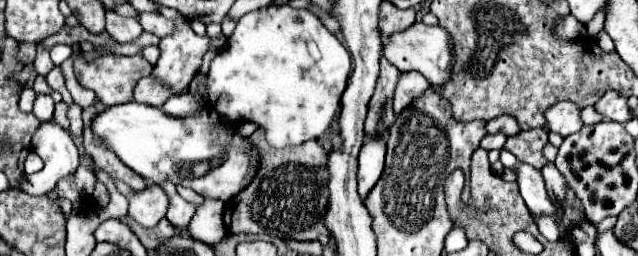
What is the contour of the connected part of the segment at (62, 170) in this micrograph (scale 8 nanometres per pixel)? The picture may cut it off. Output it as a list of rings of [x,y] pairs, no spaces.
[[[41,123],[35,131],[33,151],[43,159],[45,167],[39,173],[25,175],[21,179],[21,191],[29,195],[45,195],[51,193],[57,181],[79,167],[79,151],[67,129],[51,123]]]

